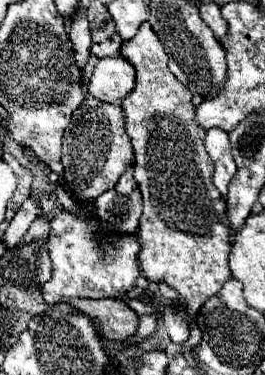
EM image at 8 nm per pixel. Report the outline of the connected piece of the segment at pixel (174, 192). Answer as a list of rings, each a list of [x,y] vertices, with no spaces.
[[[146,23],[138,29],[136,37],[130,41],[124,41],[120,47],[120,55],[126,57],[136,69],[136,85],[130,95],[122,99],[122,111],[124,111],[124,127],[128,137],[132,139],[134,147],[134,179],[138,183],[138,189],[142,193],[142,215],[136,239],[140,243],[138,263],[146,279],[160,283],[164,281],[172,289],[176,289],[182,297],[182,303],[186,305],[186,313],[190,317],[190,337],[182,345],[182,353],[186,359],[192,359],[192,349],[200,341],[200,333],[194,325],[194,313],[200,309],[200,305],[212,297],[226,279],[230,279],[230,267],[228,267],[228,255],[232,247],[232,227],[226,219],[226,201],[222,199],[220,191],[212,183],[214,163],[210,155],[204,149],[204,137],[206,129],[198,125],[196,121],[196,109],[192,105],[192,93],[186,85],[182,85],[174,73],[168,69],[168,55],[158,41],[158,37],[152,33],[152,27]]]

